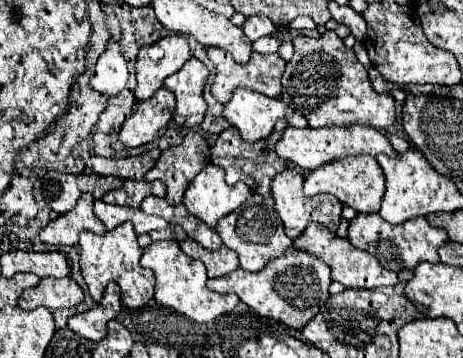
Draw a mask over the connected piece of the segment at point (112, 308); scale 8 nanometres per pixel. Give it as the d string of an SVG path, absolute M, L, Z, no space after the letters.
M111 283L103 293L103 301L85 313L69 317L67 327L89 341L101 341L107 335L107 323L115 319L119 311L121 311L121 297L117 291L117 283Z

